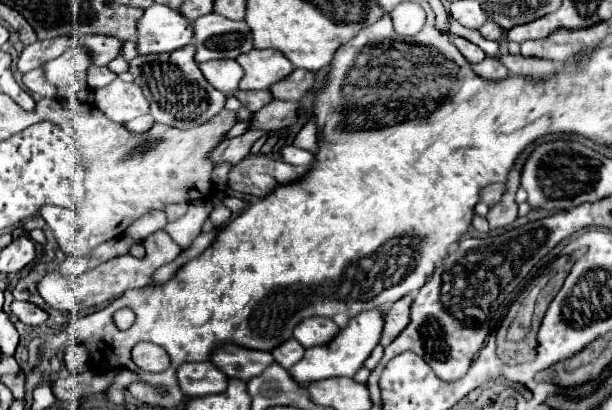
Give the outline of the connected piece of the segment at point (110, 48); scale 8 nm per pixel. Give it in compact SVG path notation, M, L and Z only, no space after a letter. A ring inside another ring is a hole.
M85 36L83 46L89 50L91 62L95 66L105 66L107 62L119 56L123 42L113 36Z

